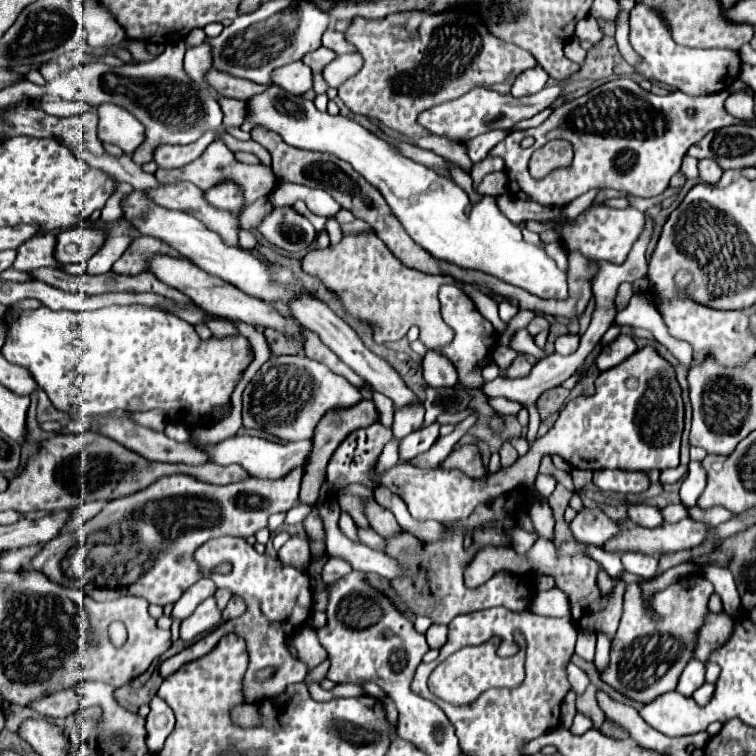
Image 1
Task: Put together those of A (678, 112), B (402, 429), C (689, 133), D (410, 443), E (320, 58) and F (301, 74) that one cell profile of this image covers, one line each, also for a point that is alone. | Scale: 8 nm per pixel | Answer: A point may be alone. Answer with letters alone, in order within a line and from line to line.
A C
B
D
E
F

